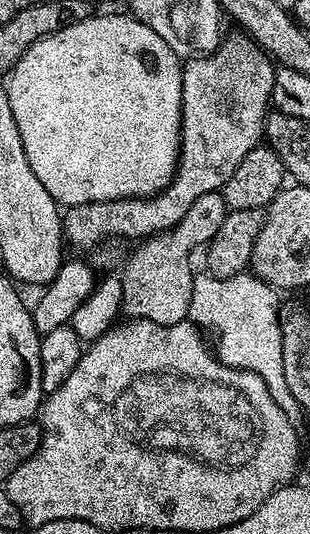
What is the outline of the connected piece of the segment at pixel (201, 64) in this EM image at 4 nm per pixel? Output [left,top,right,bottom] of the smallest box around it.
[61,34,275,250]

